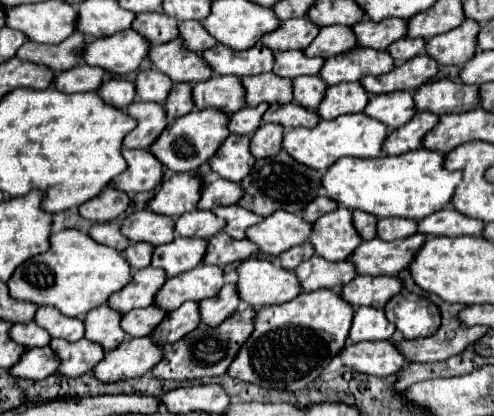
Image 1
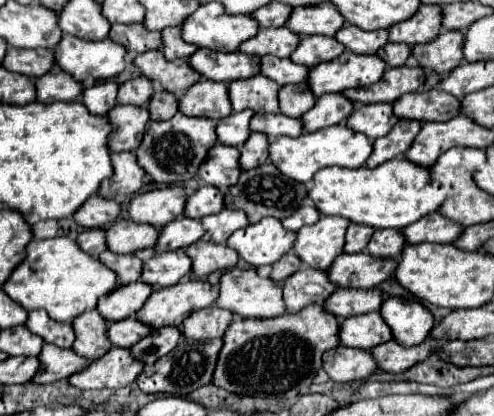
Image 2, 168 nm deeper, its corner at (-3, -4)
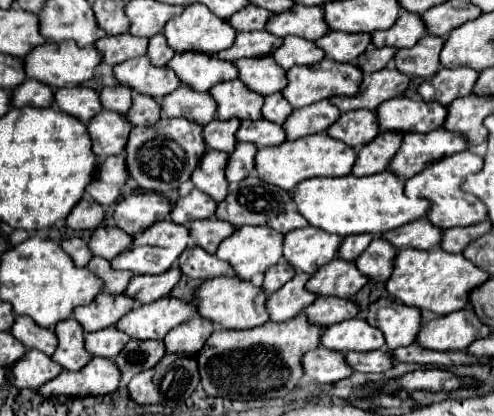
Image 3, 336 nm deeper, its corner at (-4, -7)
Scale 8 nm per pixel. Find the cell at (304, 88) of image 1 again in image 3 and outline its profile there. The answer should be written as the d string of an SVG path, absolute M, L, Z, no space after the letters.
M282 93L268 95L268 97L266 97L264 107L262 107L262 117L264 117L264 119L282 125L282 123L286 121L288 113L292 113L292 107L290 107L290 103L282 97Z

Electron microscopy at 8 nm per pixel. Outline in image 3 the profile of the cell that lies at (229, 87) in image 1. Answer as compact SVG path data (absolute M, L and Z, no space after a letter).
M180 85L176 91L168 93L162 101L162 115L184 117L198 125L206 125L216 117L216 101L208 93L198 93Z

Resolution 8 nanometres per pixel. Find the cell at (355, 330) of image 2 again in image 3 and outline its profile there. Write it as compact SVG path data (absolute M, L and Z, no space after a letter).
M348 319L322 331L320 345L332 351L374 351L384 345L384 335L364 319Z

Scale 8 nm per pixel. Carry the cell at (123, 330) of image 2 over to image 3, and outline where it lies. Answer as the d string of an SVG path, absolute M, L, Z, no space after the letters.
M108 327L104 331L94 331L88 333L84 339L84 347L92 357L104 357L104 359L114 359L120 349L130 341L128 335L118 331L116 327Z

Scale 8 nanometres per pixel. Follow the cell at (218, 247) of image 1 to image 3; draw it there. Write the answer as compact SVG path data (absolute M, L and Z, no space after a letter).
M192 247L192 249L186 249L180 259L178 259L178 265L180 265L180 271L188 277L194 277L194 279L210 279L210 277L220 277L224 275L230 265L220 261L216 255L210 255L206 251L202 251L200 247Z

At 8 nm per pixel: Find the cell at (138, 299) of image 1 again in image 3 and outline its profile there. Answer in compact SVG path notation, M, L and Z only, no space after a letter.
M102 291L92 303L76 307L74 319L80 323L84 331L100 331L100 329L116 325L120 317L132 311L132 307L134 307L134 299L126 295L114 297Z

